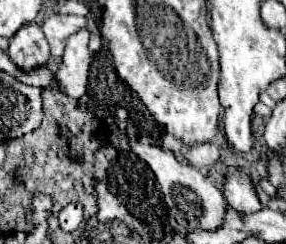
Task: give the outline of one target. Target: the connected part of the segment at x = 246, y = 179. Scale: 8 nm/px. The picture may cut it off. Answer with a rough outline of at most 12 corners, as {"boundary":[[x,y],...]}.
{"boundary":[[228,168],[224,196],[232,208],[262,208],[248,174]]}

